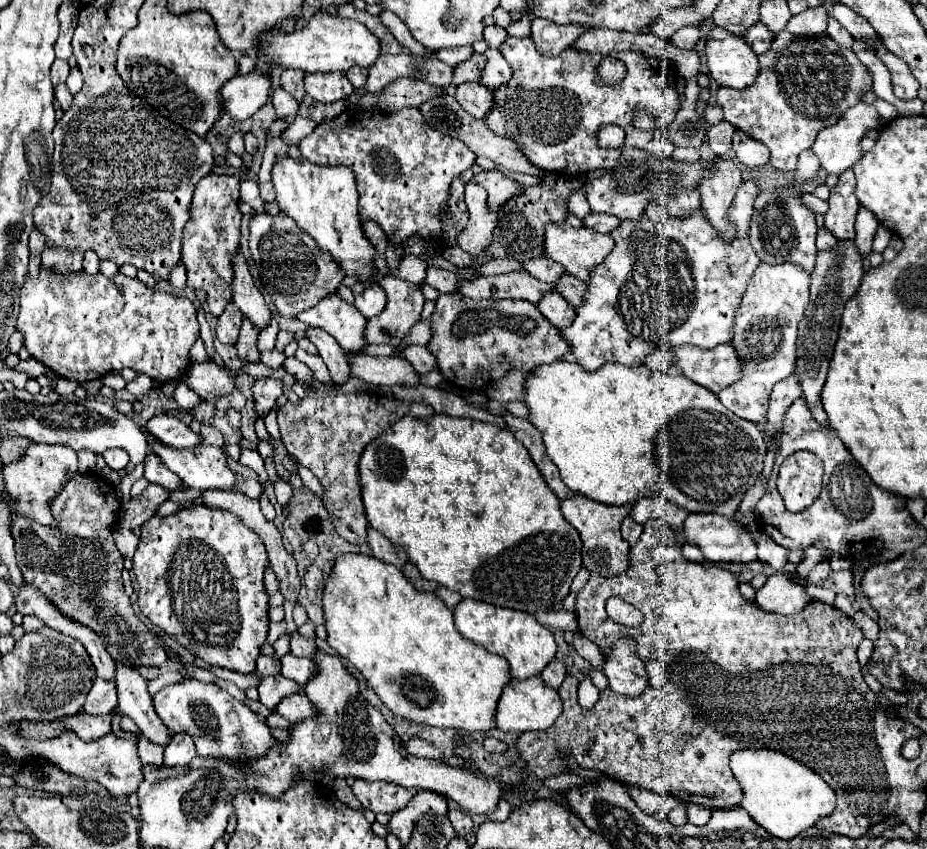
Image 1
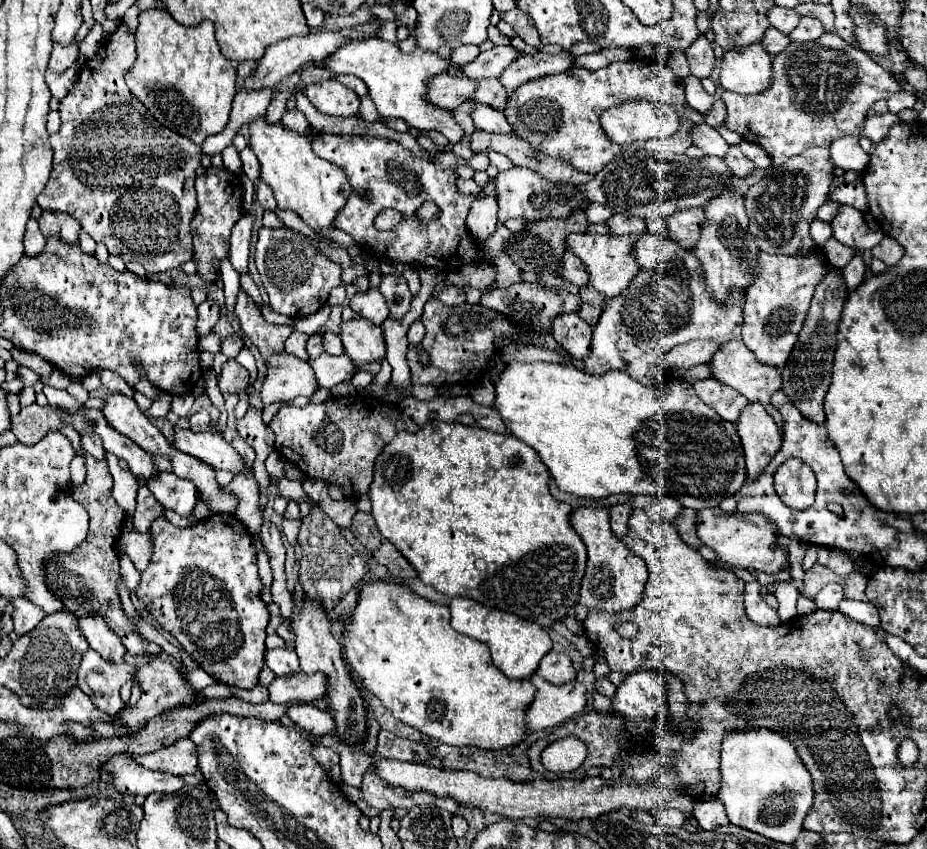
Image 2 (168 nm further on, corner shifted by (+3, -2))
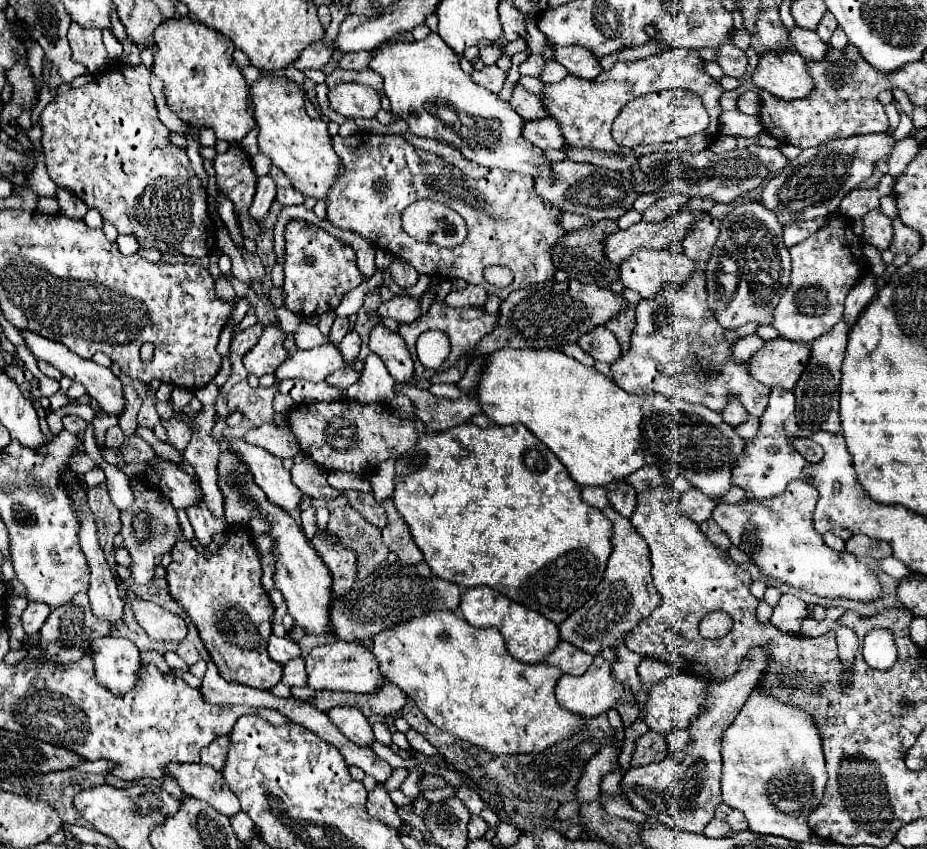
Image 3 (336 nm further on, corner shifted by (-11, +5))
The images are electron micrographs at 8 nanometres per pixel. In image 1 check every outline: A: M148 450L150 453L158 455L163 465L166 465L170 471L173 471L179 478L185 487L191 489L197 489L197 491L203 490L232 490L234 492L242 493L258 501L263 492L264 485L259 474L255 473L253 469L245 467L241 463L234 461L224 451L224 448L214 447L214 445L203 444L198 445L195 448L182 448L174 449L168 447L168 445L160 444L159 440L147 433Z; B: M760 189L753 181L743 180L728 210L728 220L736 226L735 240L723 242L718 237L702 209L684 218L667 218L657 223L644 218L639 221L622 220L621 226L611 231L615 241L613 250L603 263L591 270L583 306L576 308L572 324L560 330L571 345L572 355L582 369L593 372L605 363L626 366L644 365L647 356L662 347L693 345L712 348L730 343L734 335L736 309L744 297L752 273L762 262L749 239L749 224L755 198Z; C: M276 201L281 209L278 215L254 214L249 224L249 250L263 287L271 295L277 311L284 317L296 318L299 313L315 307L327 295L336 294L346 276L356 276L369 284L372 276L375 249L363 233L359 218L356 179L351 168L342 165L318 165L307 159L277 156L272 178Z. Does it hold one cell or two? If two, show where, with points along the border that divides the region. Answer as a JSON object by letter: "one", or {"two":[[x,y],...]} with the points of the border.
{"A":{"two":[[226,454],[226,466],[234,475],[232,490]]},"B":"one","C":{"two":[[281,212],[284,212],[324,251],[327,251],[346,275]]}}

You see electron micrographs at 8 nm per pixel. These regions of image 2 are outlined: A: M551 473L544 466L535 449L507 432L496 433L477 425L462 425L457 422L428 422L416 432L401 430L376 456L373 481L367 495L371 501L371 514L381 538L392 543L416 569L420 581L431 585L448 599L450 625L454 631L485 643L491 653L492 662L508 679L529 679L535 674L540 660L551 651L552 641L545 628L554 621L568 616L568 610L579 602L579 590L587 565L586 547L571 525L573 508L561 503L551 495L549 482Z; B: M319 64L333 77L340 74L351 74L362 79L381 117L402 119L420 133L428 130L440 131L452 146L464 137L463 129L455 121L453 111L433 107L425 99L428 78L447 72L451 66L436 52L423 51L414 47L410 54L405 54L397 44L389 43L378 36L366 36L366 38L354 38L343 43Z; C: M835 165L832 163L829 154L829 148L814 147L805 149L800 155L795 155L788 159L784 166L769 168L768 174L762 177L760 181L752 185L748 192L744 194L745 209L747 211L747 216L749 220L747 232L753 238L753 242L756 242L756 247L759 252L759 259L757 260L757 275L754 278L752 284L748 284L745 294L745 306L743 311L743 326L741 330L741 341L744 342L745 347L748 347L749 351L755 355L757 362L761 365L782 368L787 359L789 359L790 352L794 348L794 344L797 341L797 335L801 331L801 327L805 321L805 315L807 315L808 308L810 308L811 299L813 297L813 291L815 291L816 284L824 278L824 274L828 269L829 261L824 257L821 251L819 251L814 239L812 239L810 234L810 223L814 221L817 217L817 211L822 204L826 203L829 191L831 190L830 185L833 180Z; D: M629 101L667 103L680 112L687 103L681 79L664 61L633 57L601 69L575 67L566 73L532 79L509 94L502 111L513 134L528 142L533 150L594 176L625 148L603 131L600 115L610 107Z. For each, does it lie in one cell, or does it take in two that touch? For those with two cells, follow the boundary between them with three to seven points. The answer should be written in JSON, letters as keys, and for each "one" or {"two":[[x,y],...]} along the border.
{"A":{"two":[[449,600],[454,596],[467,596],[481,604],[506,610],[537,622],[544,628]]},"B":"one","C":{"two":[[817,249],[804,255],[759,252]]},"D":"one"}

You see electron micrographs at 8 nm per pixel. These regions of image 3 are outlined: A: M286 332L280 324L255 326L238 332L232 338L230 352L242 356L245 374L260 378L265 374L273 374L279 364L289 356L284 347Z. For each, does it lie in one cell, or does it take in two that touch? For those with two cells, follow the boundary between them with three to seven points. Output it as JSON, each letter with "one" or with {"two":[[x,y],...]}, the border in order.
{"A":{"two":[[265,327],[256,343],[243,357]]}}

